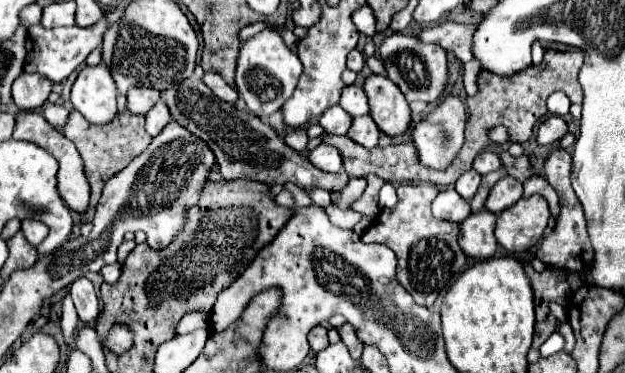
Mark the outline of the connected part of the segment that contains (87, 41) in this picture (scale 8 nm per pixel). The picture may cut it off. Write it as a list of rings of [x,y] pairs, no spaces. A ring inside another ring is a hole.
[[[102,19],[100,23],[96,23],[94,27],[82,29],[82,27],[54,27],[54,29],[44,29],[42,25],[32,25],[28,29],[28,39],[26,39],[26,61],[24,61],[24,71],[26,73],[40,73],[44,77],[48,77],[52,83],[62,83],[64,79],[68,79],[68,75],[80,65],[84,63],[84,59],[90,55],[90,51],[94,51],[96,47],[100,47],[102,43],[102,35],[106,31],[106,21]]]

